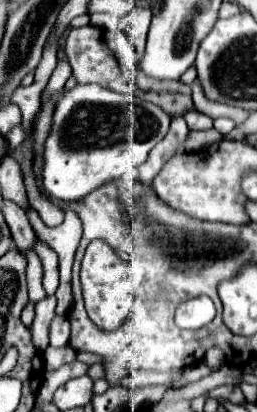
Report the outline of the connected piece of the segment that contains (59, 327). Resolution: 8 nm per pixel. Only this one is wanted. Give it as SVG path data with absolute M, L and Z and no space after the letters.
M55 315L49 325L49 345L63 347L69 341L71 328L67 317Z

